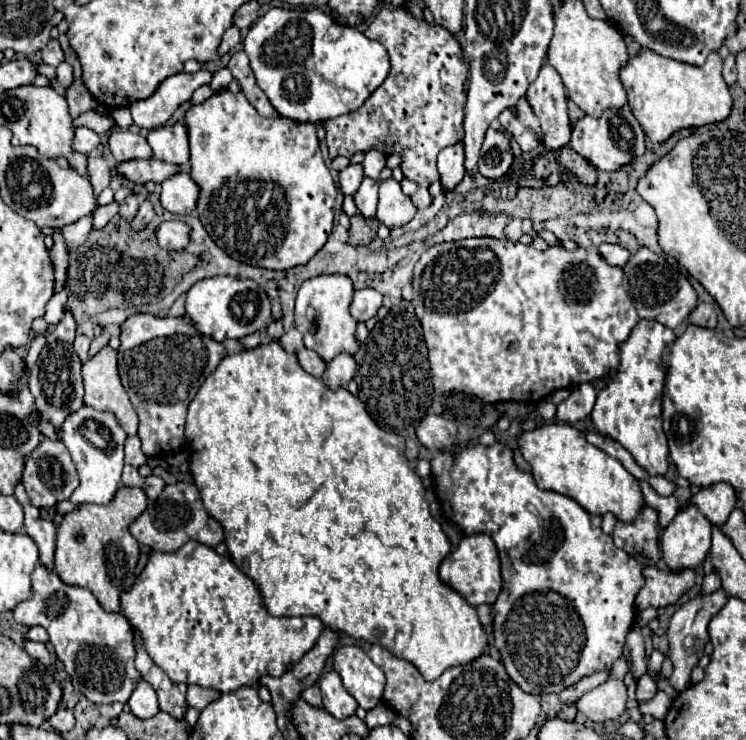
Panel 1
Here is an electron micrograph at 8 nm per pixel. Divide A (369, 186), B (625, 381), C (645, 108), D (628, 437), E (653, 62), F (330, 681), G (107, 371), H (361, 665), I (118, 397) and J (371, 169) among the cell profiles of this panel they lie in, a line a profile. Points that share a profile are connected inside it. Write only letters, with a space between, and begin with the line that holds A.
A
B D
C E
F
G I
H
J

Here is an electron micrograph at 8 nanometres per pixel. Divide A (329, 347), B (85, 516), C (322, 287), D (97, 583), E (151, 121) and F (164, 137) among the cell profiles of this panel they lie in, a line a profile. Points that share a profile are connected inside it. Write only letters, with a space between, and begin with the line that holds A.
A C
B D
E
F

